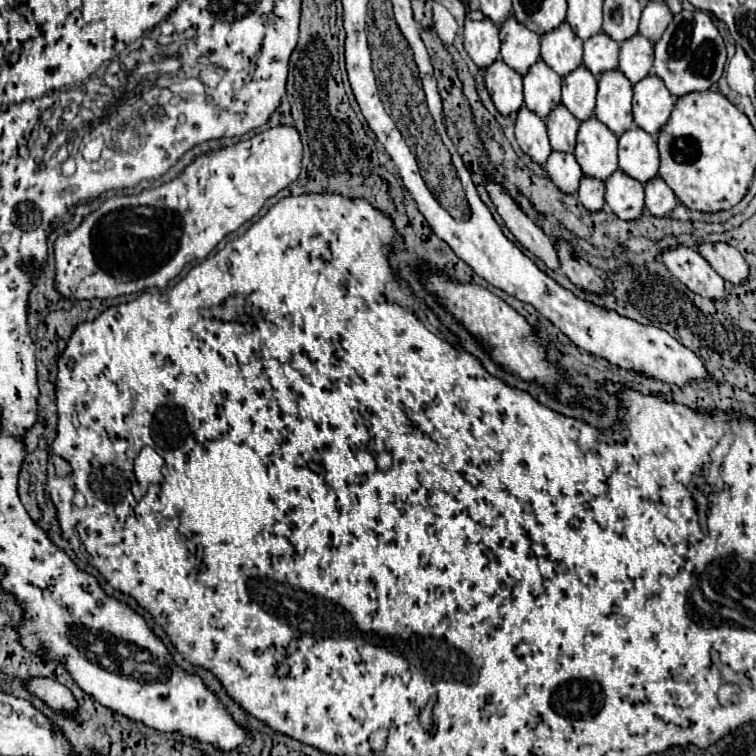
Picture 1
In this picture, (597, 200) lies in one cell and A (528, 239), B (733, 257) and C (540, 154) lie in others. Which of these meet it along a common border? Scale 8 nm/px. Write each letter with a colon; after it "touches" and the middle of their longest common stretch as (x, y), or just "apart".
A: apart
B: apart
C: apart

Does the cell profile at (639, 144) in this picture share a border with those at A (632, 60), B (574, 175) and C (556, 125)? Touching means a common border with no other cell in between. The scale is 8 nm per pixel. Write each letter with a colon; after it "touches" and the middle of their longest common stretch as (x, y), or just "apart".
A: apart
B: apart
C: apart

